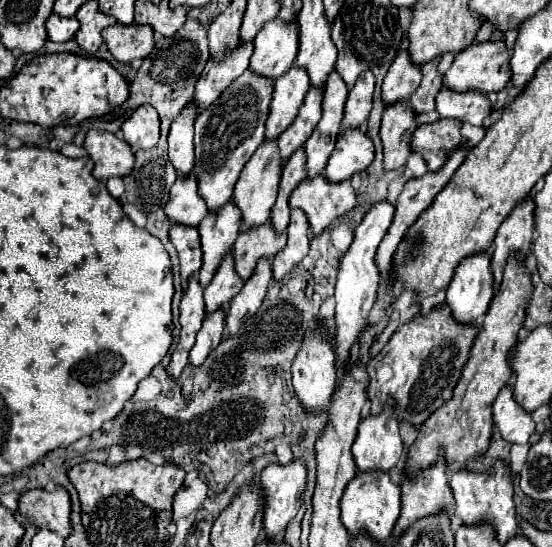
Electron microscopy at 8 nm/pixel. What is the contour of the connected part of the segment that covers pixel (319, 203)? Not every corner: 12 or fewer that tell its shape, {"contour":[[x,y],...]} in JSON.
{"contour":[[306,177],[290,195],[312,233],[356,207],[350,181]]}

